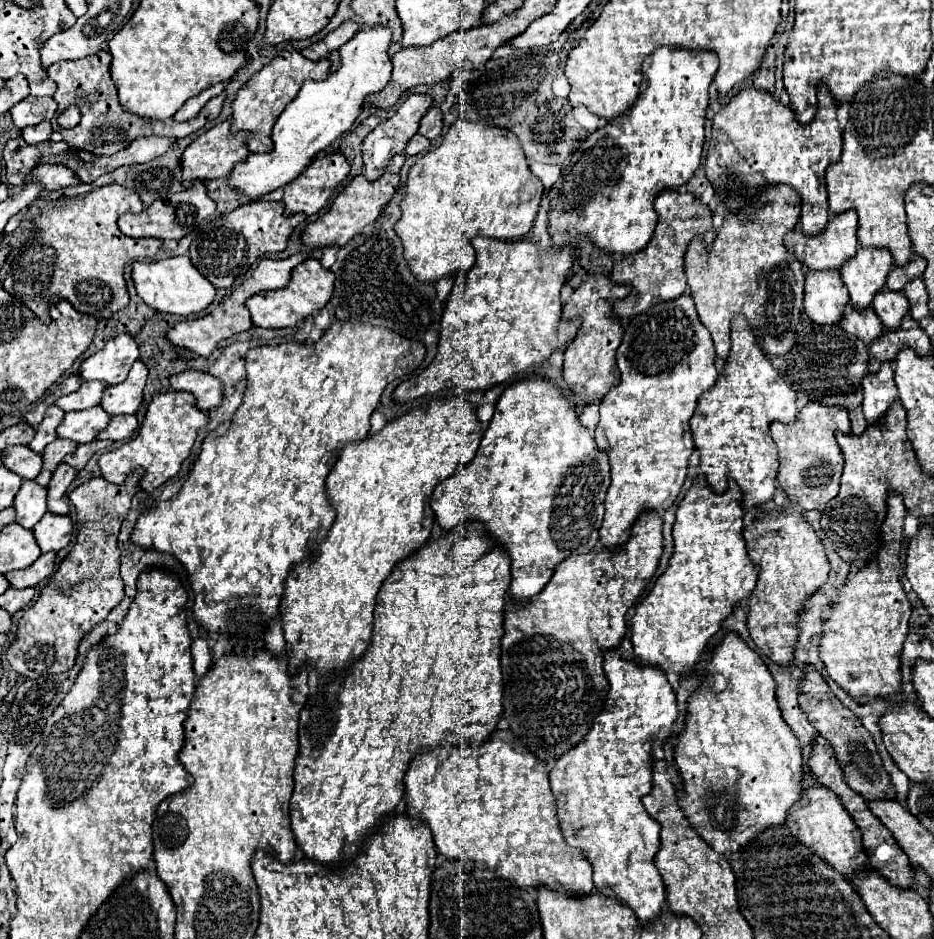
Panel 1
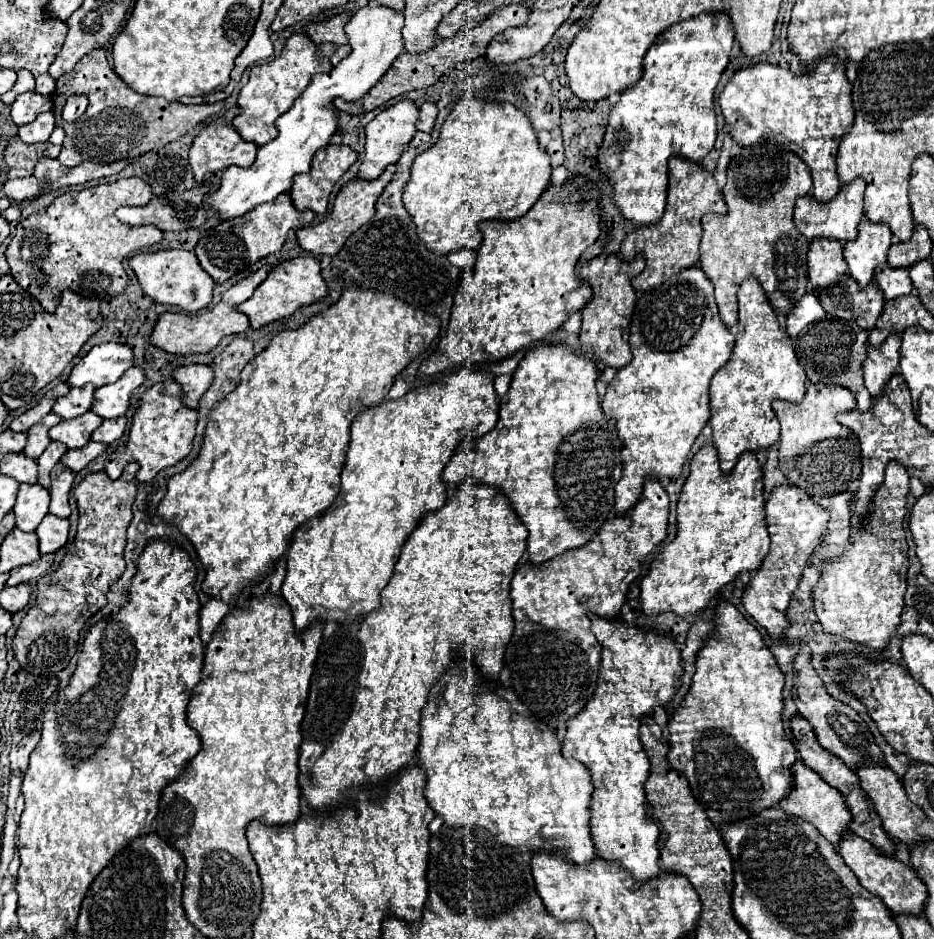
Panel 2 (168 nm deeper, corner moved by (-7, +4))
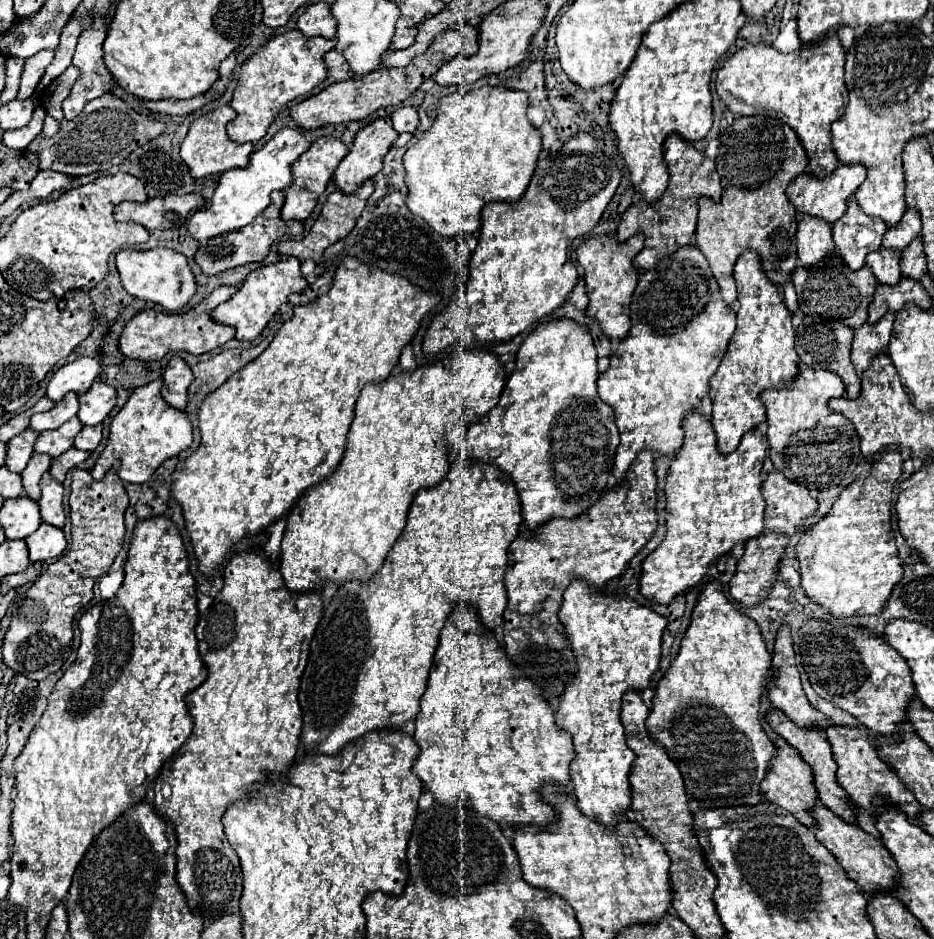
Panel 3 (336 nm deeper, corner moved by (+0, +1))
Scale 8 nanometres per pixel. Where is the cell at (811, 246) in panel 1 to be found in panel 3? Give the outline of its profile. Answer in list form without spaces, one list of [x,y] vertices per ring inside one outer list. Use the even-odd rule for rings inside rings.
[[[860,162],[858,164],[840,164],[834,170],[834,174],[830,174],[826,178],[814,178],[810,172],[804,172],[798,178],[794,178],[794,182],[790,182],[790,186],[786,188],[786,196],[796,206],[798,212],[818,216],[826,222],[836,222],[842,218],[842,214],[846,214],[846,200],[858,190],[858,186],[864,182],[864,178],[866,178],[866,168]]]

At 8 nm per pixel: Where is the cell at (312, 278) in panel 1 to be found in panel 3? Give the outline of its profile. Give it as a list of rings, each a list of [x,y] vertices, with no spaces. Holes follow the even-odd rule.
[[[294,256],[282,258],[276,264],[268,264],[252,270],[240,284],[238,292],[230,300],[226,300],[224,304],[212,310],[212,320],[218,324],[232,326],[236,330],[236,340],[254,340],[264,330],[264,326],[272,320],[272,316],[278,312],[280,304],[288,302],[288,296],[292,292],[302,292],[306,286],[308,282],[300,274],[300,260]]]

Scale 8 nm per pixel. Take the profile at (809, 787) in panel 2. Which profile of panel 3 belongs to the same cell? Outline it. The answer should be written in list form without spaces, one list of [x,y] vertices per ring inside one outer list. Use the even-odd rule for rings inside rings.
[[[776,736],[772,742],[774,742],[774,746],[776,746],[778,754],[770,760],[770,770],[766,772],[766,778],[762,780],[762,796],[764,796],[768,802],[772,802],[772,804],[776,804],[776,806],[780,806],[780,808],[784,808],[784,810],[788,810],[800,824],[804,824],[804,826],[816,830],[816,822],[814,822],[812,814],[808,812],[810,806],[818,804],[816,788],[814,788],[814,784],[812,784],[812,770],[810,770],[810,766],[800,758],[800,754],[798,754],[790,744],[786,744],[780,736]]]

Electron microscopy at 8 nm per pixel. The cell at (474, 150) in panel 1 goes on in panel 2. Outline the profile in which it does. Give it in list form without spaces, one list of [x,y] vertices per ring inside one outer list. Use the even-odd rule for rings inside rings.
[[[463,97],[455,107],[453,111],[449,113],[447,121],[443,123],[443,129],[441,129],[441,135],[439,135],[439,141],[429,147],[427,151],[423,151],[421,155],[417,155],[417,159],[413,161],[411,165],[411,179],[407,181],[405,189],[403,189],[403,205],[405,209],[409,211],[415,227],[417,227],[417,237],[425,243],[425,247],[429,247],[429,251],[433,251],[435,255],[449,255],[457,249],[463,249],[463,247],[469,247],[469,249],[479,249],[481,245],[481,233],[479,233],[479,223],[481,221],[513,221],[513,219],[519,219],[521,215],[525,215],[533,203],[537,203],[537,199],[543,195],[543,191],[547,189],[549,185],[549,177],[551,177],[551,163],[549,163],[549,155],[545,151],[539,149],[539,143],[537,143],[537,137],[535,137],[535,131],[527,119],[525,113],[521,113],[517,107],[509,105],[509,103],[487,103],[487,101],[479,101],[479,99],[473,99],[473,97]]]

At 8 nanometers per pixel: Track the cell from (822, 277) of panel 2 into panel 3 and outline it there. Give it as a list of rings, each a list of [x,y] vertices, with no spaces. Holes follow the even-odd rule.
[[[798,214],[796,244],[800,262],[814,264],[834,252],[832,226],[828,222],[822,222],[820,218],[802,218],[802,214]]]

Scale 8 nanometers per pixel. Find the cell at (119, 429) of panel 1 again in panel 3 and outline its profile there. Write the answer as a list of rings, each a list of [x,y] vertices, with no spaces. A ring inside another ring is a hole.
[[[84,426],[80,430],[80,434],[74,438],[74,448],[78,450],[86,450],[86,452],[92,452],[98,448],[102,440],[102,426]]]

